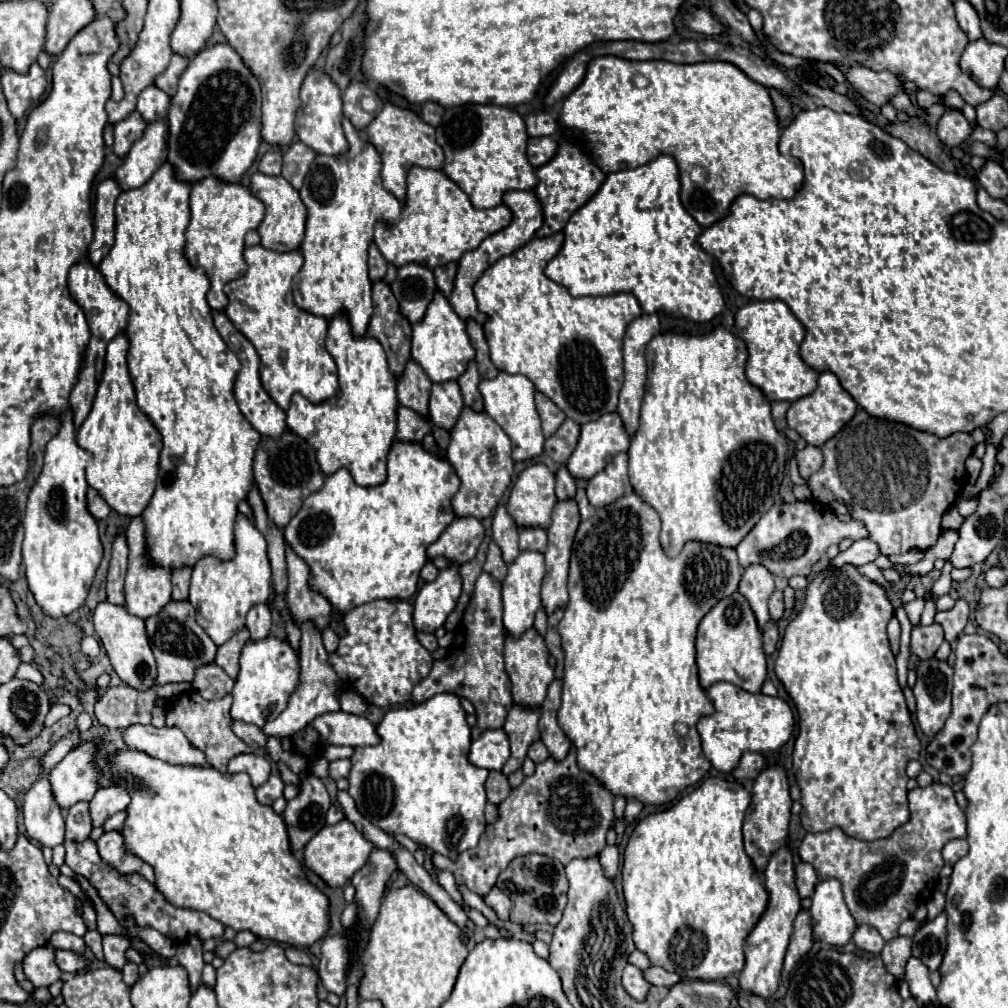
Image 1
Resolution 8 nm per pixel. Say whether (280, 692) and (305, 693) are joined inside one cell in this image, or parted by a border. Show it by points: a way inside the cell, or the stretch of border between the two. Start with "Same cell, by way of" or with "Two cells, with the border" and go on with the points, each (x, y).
Two cells, with the border (262, 729), (266, 722), (277, 718), (285, 710), (292, 692), (298, 685), (300, 671), (299, 652)

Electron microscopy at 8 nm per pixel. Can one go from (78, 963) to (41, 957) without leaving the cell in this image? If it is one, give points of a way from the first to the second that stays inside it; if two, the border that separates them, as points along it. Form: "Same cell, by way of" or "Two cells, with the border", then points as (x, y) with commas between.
Two cells, with the border (55, 950), (54, 960), (56, 961), (58, 968), (60, 968), (60, 970), (63, 971)

